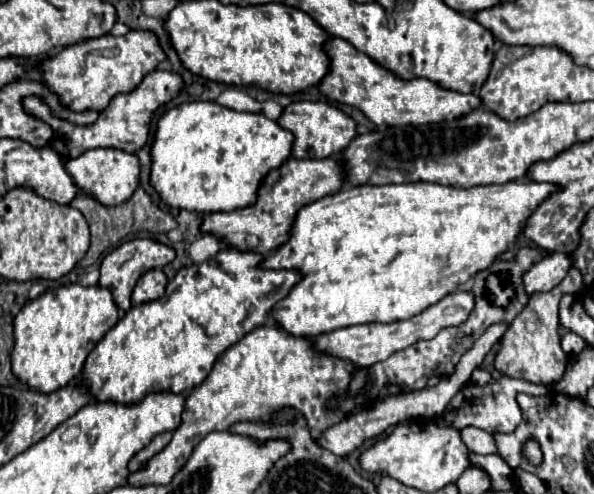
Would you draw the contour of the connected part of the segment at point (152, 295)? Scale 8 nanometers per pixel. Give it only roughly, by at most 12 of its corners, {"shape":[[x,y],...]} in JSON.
{"shape":[[160,268],[140,276],[132,304],[164,296],[166,274]]}

